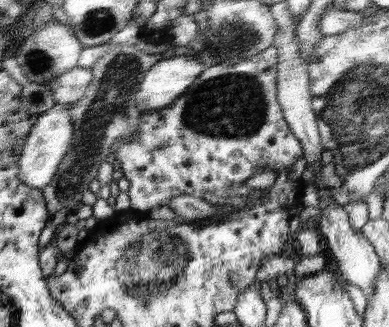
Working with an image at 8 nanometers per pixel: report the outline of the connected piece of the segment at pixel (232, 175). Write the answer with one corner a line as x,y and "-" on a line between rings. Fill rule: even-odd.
273,46
238,64
207,66
200,78
174,104
155,112
142,112
135,142
125,143
111,157
119,159
129,180
127,194
130,210
148,213
156,206
168,206
169,199
179,193
187,193
205,199
205,192
228,196
231,187
243,184
244,180
257,174
257,165
275,170
289,167
304,156
304,147
284,119
277,96
276,65
279,64
279,48

